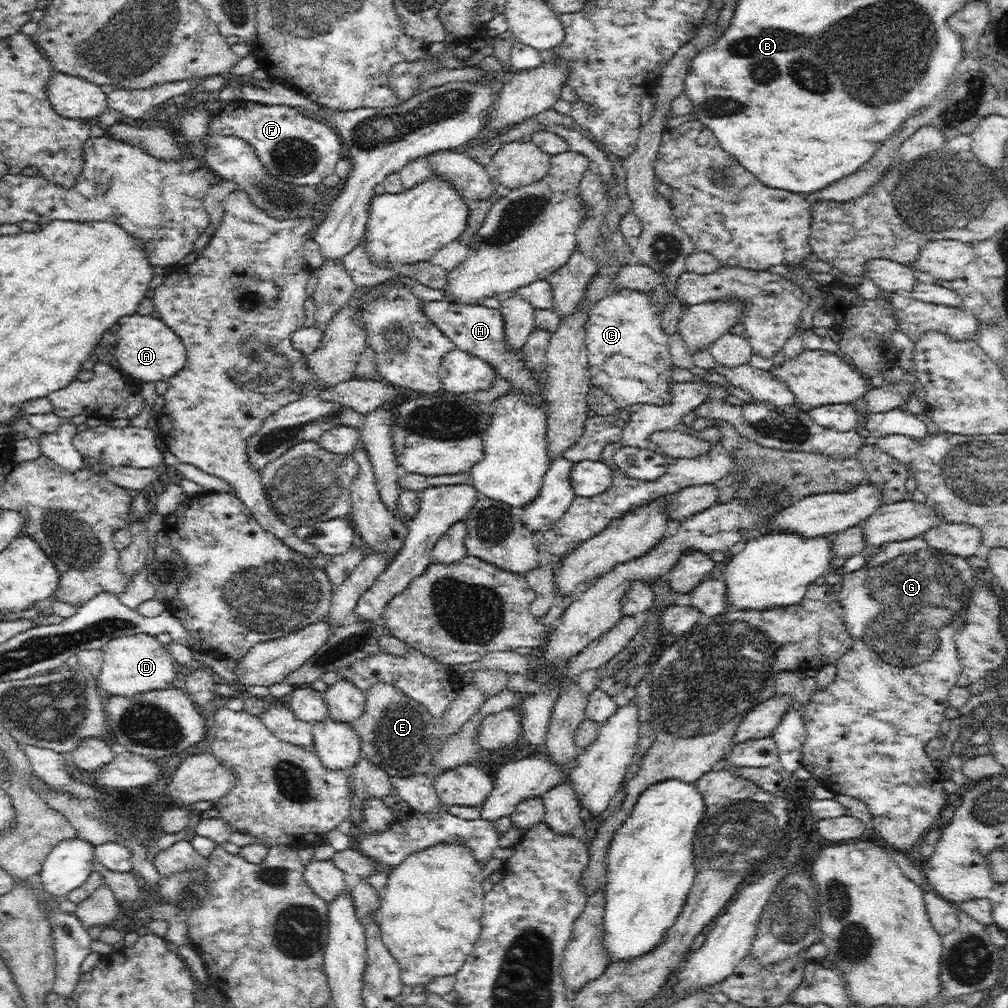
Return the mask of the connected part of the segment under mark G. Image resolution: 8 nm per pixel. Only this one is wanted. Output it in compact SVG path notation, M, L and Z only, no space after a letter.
M923 535L907 539L900 542L888 542L882 544L880 550L860 568L852 573L843 575L843 580L838 586L838 603L844 609L844 625L848 629L852 639L850 650L837 662L837 674L834 680L812 694L810 702L806 706L798 706L804 713L803 722L807 731L807 738L802 748L801 765L813 774L826 790L832 791L837 795L848 795L860 799L872 814L874 829L879 832L881 837L900 852L911 851L915 843L921 840L922 836L936 825L936 819L944 808L947 794L940 787L944 782L944 776L939 768L933 764L933 760L926 755L927 743L935 738L940 731L940 724L946 719L946 710L951 706L948 701L950 690L954 690L957 685L958 674L962 672L962 667L957 655L957 648L954 640L955 630L965 623L967 606L971 601L971 592L974 585L988 584L990 587L997 587L994 574L988 569L986 573L975 572L964 556L956 556L947 552L932 549L923 538Z

